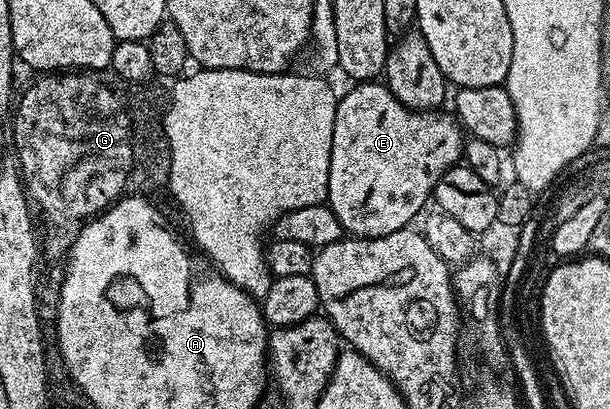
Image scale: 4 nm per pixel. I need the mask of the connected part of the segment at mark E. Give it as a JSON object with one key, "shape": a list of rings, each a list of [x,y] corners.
{"shape":[[[358,82],[350,87],[354,88],[338,96],[326,200],[341,222],[343,233],[354,238],[387,236],[413,225],[414,215],[431,203],[436,182],[463,159],[464,132],[457,119],[445,116],[445,111],[416,112],[405,108],[385,83]]]}

